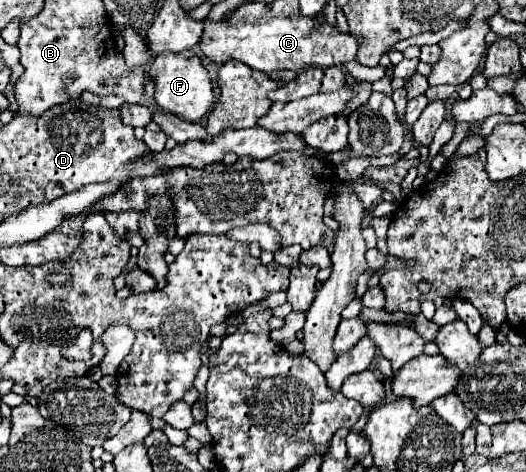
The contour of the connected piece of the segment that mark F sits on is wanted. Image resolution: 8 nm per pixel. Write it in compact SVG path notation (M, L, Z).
M193 50L185 52L161 52L149 72L147 78L155 82L155 102L169 114L175 114L187 122L197 122L201 120L215 104L213 104L213 84L209 80L207 70L203 68L201 60L193 54Z

